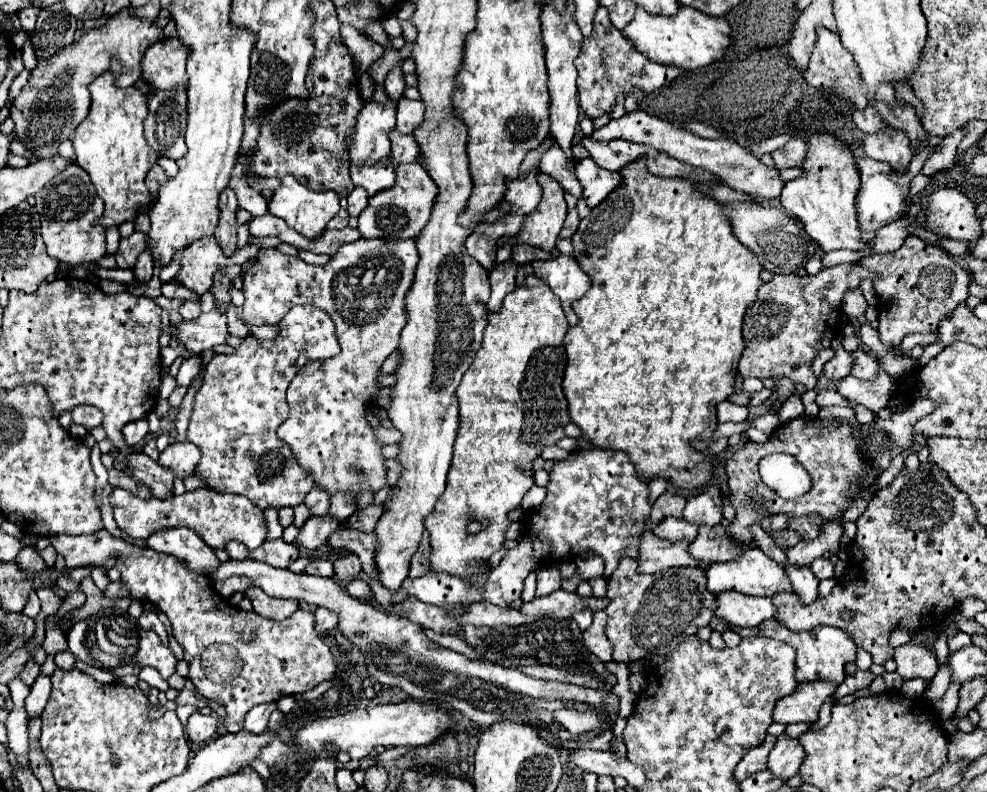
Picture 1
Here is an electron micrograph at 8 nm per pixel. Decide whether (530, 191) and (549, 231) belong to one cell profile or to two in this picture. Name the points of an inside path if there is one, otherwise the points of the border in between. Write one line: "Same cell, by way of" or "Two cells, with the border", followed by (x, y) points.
Two cells, with the border (527, 215), (534, 212), (539, 207), (539, 202), (541, 202), (543, 189), (538, 181), (540, 173)

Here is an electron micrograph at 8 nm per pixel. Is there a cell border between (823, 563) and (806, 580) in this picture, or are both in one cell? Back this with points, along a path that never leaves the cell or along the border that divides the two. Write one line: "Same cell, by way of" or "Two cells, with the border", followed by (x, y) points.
Two cells, with the border (811, 568), (813, 574), (815, 574), (815, 576), (817, 576), (817, 578), (819, 578), (820, 581)

